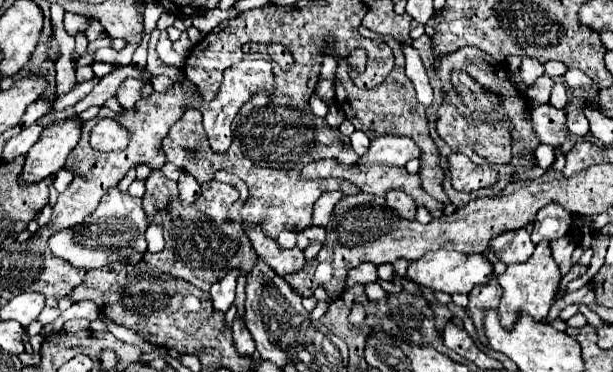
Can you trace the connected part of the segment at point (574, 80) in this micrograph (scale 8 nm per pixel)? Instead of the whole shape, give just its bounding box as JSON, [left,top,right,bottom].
[565,69,595,87]

